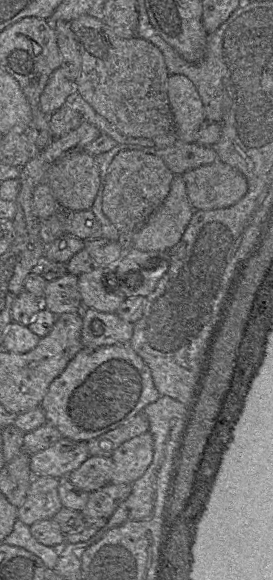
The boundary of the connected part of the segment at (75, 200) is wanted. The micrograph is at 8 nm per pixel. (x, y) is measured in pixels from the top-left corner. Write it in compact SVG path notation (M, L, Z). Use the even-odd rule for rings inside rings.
M79 151L54 162L45 175L54 197L68 212L90 210L99 188L94 156Z

